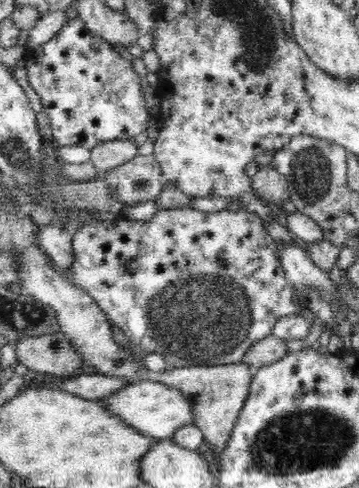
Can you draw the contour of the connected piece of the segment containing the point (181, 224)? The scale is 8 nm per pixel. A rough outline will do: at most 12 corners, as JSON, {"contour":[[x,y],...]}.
{"contour":[[255,212],[101,219],[61,272],[137,350],[241,362],[306,299]]}

